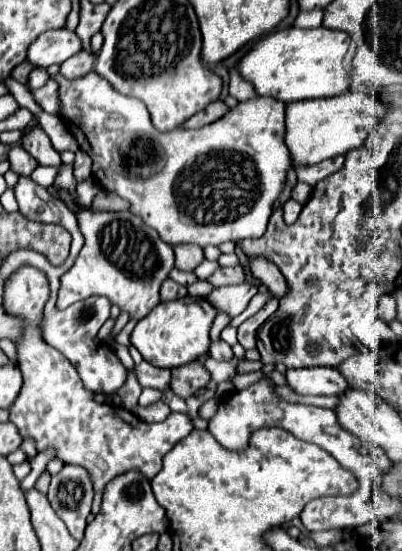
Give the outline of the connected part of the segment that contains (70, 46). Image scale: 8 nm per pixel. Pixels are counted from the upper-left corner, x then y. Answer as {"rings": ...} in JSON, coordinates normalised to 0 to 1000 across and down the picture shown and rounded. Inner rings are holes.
{"rings":[[[137,53],[107,60],[77,85],[72,85],[72,114],[87,122],[122,122],[132,114],[157,114],[172,103],[201,93],[201,71],[187,56],[172,53]]]}

